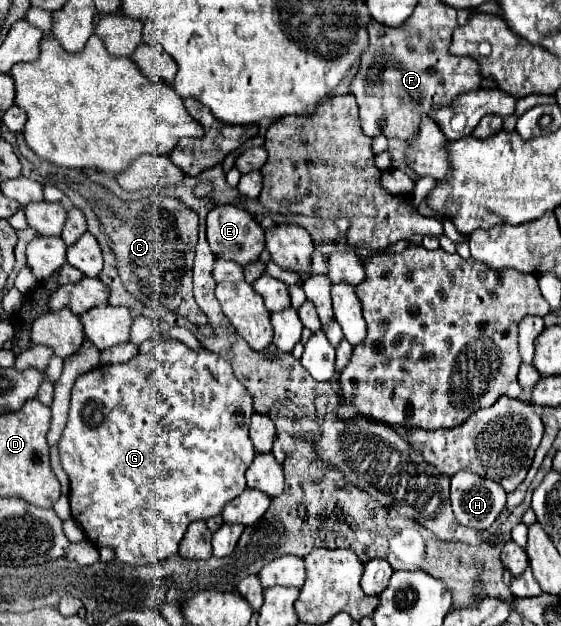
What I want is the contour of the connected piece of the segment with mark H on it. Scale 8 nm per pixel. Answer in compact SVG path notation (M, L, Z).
M471 470L451 476L451 506L455 518L463 526L485 530L505 508L505 490Z

